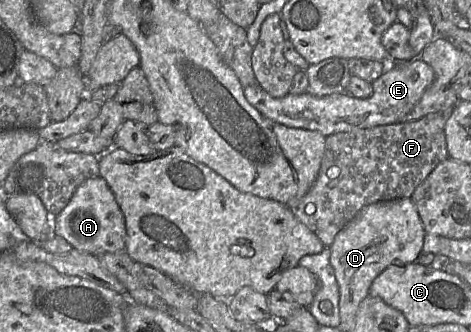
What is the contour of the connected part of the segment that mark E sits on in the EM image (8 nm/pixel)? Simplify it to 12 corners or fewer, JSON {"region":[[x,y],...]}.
{"region":[[420,58],[390,60],[373,94],[244,96],[290,128],[339,132],[403,122],[434,78]]}

